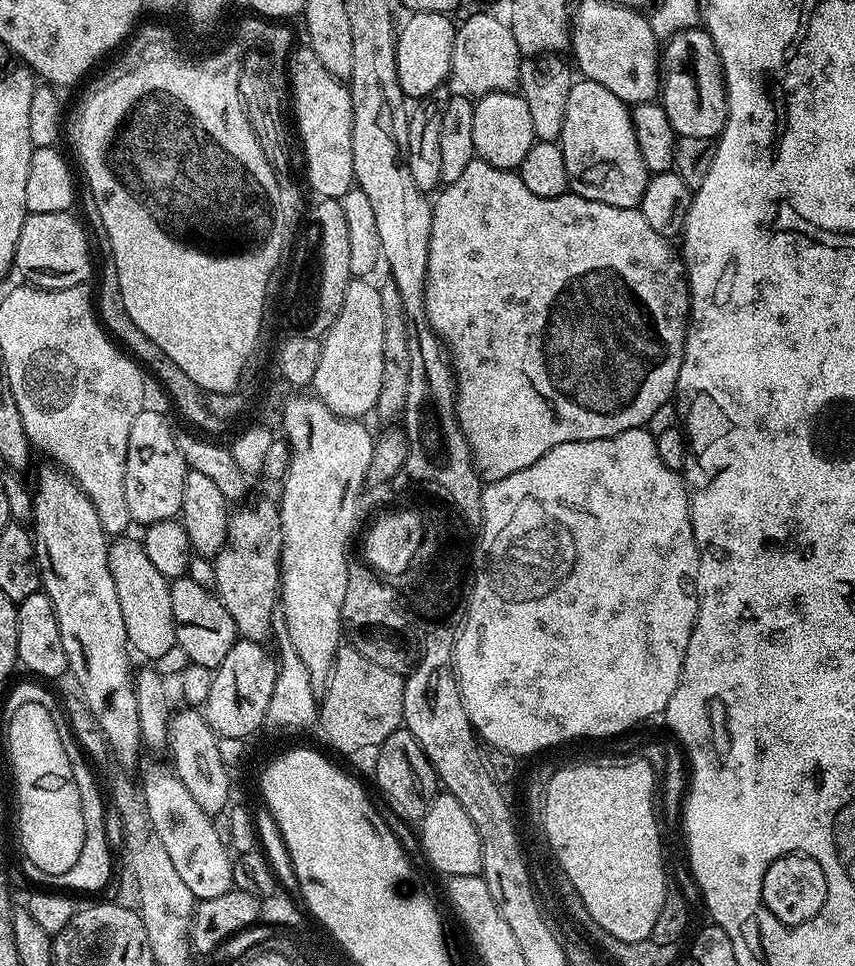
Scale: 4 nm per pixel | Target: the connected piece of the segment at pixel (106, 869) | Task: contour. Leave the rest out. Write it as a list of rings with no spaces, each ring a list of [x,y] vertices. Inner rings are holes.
[[[51,691],[45,696],[40,696],[40,700],[44,700],[44,705],[48,704],[46,710],[50,710],[50,718],[54,718],[54,727],[58,730],[58,738],[64,737],[63,748],[68,748],[66,758],[70,764],[76,764],[76,774],[74,782],[80,780],[78,794],[84,792],[84,808],[82,809],[82,830],[84,837],[82,838],[82,851],[78,853],[78,859],[74,862],[74,866],[70,866],[70,870],[66,870],[66,874],[58,874],[60,878],[60,890],[71,890],[76,892],[96,892],[103,893],[104,887],[114,879],[112,872],[112,844],[108,841],[108,824],[104,821],[104,800],[100,797],[100,788],[96,785],[96,780],[92,777],[92,768],[89,761],[80,764],[80,757],[76,756],[76,751],[82,748],[81,741],[76,740],[76,736],[72,731],[68,720],[64,717],[64,712],[59,708],[57,697]]]

